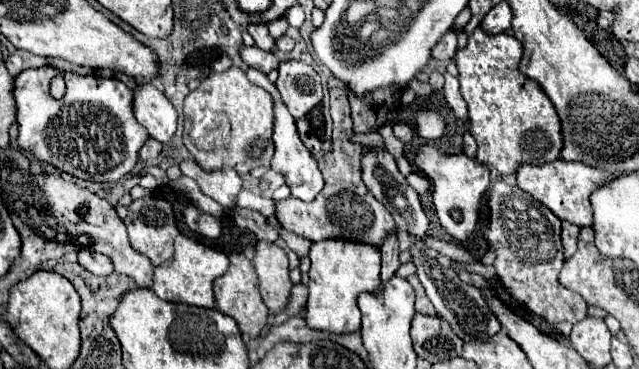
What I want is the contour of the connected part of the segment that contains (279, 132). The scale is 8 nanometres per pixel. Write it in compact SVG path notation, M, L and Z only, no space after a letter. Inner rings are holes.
M248 68L246 76L248 76L248 80L252 84L256 84L256 86L260 86L260 88L264 88L264 90L269 92L274 101L274 146L276 146L276 152L272 156L272 170L278 172L278 174L282 174L286 178L286 184L292 190L292 196L294 198L300 198L304 202L314 200L316 194L322 190L324 180L322 180L322 174L318 170L316 160L312 158L312 154L308 152L308 148L302 144L302 140L298 136L298 130L296 130L296 124L294 124L292 114L284 106L275 84L266 78L266 74L262 74L262 72L254 70L254 68Z

